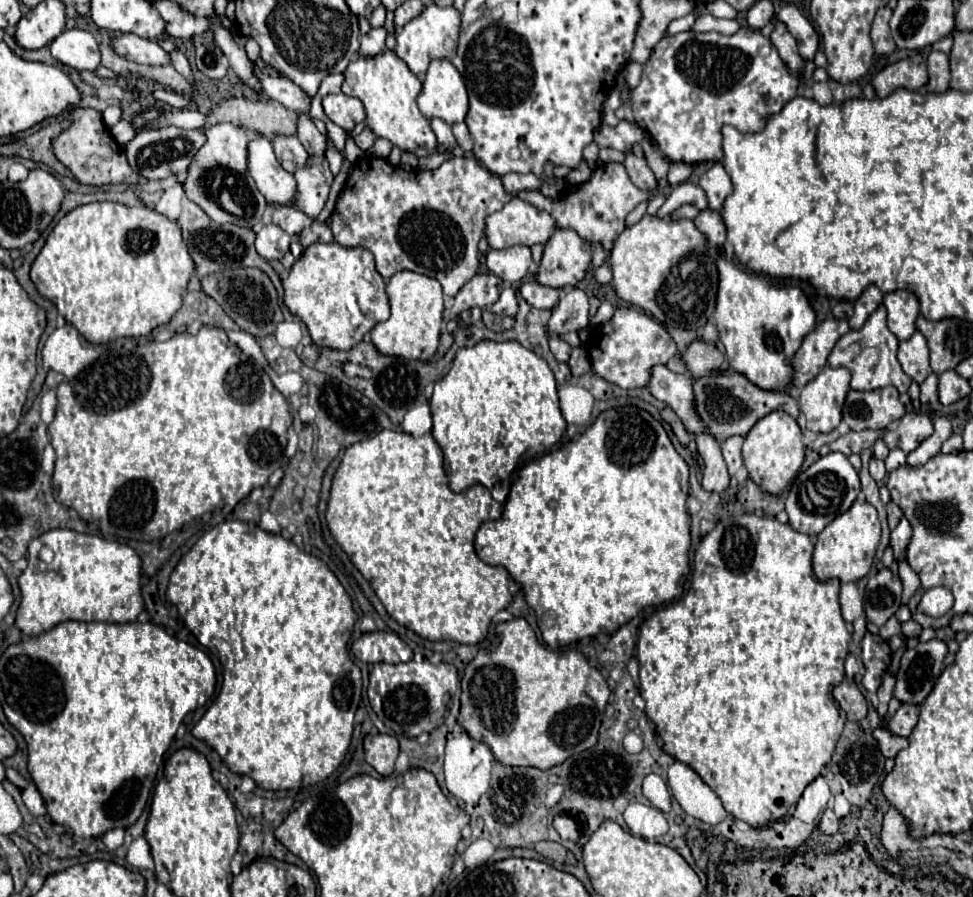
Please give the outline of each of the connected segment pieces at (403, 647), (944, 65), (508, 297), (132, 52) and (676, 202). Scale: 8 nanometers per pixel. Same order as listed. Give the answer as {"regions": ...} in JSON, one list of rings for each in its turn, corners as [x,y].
{"regions":[[[[391,631],[364,633],[352,643],[352,653],[364,663],[402,663],[412,659],[412,649]]],[[[932,51],[928,55],[928,75],[930,81],[926,85],[928,93],[940,93],[950,89],[950,67],[948,67],[948,55],[942,51]]],[[[506,287],[506,289],[502,291],[502,295],[500,295],[500,299],[492,305],[492,313],[514,317],[516,311],[518,311],[518,301],[516,301],[516,297],[514,297],[514,289],[512,289],[512,287]]],[[[124,33],[120,37],[112,39],[114,51],[134,63],[142,65],[170,65],[170,53],[166,53],[156,41],[142,39],[132,33]]],[[[684,181],[684,183],[676,185],[676,187],[672,189],[672,193],[670,193],[668,201],[660,207],[658,215],[668,217],[670,213],[674,213],[676,209],[680,209],[682,205],[688,205],[688,203],[696,205],[700,211],[704,211],[704,209],[706,209],[706,205],[708,205],[704,191],[702,191],[696,183],[692,183],[692,181]]]]}

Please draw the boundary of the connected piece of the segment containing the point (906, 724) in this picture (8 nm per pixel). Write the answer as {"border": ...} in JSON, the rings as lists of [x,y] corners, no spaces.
{"border":[[[902,703],[900,709],[894,713],[894,717],[888,721],[888,729],[896,735],[908,737],[918,723],[918,707],[912,703]]]}

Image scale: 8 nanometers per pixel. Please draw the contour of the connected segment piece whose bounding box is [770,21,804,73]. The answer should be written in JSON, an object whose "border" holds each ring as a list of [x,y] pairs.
{"border":[[[780,21],[774,23],[774,31],[770,33],[770,41],[772,41],[772,45],[778,49],[782,61],[784,61],[794,73],[800,73],[800,71],[802,71],[802,65],[804,65],[804,59],[798,55],[796,41],[794,41],[794,37],[790,35],[790,31],[784,27],[784,23],[780,23]]]}

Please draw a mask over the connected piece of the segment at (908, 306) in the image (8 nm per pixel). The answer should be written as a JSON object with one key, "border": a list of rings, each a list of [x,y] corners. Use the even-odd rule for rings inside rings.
{"border":[[[892,291],[884,295],[884,307],[888,311],[888,329],[898,337],[898,341],[910,339],[916,331],[914,321],[918,317],[918,299],[912,291]]]}

